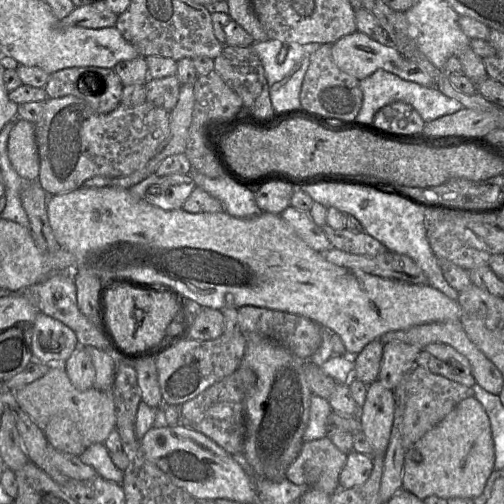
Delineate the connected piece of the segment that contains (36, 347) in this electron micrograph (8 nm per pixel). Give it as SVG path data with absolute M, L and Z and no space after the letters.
M42 312L37 314L32 326L32 362L62 364L78 345L69 327Z

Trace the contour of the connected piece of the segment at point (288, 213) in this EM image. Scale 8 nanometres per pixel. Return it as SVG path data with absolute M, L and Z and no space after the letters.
M288 206L280 216L312 249L318 252L333 249L323 228L318 226L307 212Z

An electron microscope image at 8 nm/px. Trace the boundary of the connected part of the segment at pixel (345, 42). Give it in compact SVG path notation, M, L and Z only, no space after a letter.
M357 31L343 36L332 44L332 57L340 70L359 81L370 76L376 70L383 69L404 80L426 87L433 87L433 79L422 71L417 64L403 57L395 47L390 44L381 44Z

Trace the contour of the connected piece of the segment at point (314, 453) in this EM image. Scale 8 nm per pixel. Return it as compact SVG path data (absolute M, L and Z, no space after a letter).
M330 436L303 443L285 477L296 485L306 485L327 494L340 488L339 477L348 454L341 452Z

